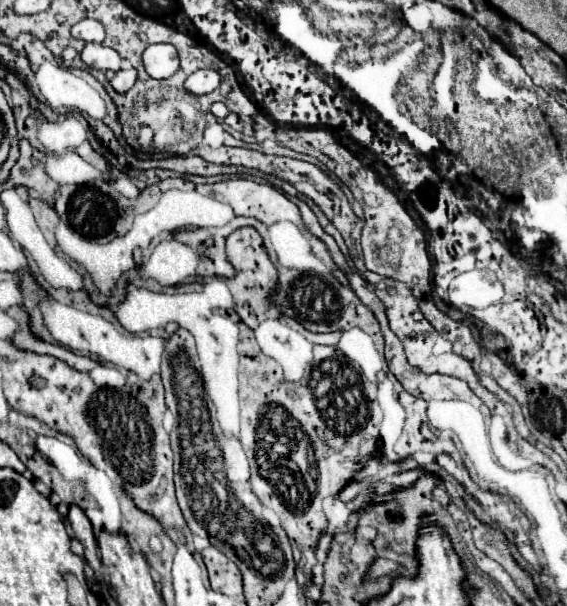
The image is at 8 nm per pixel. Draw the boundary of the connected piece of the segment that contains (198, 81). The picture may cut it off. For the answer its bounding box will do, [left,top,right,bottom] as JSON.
[185,69,221,95]

